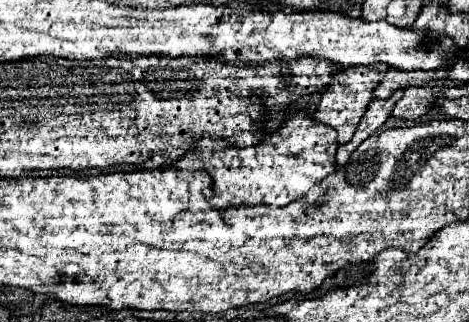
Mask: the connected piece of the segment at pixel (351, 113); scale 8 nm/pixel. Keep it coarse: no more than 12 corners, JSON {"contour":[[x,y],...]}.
{"contour":[[345,67],[313,113],[345,145],[383,73]]}

